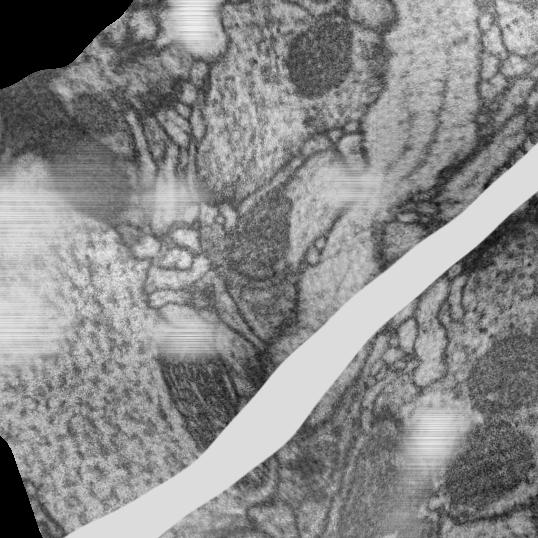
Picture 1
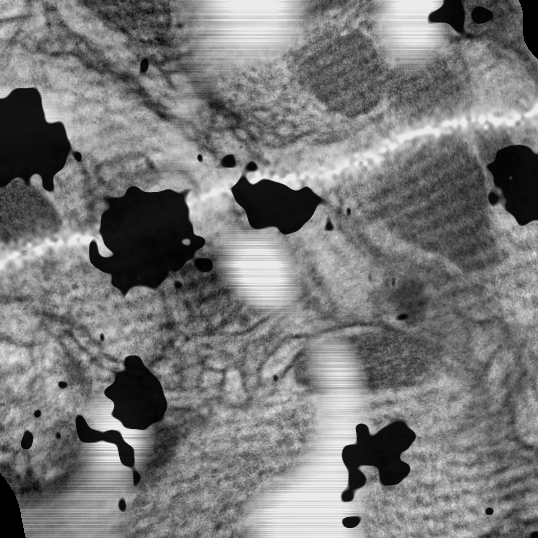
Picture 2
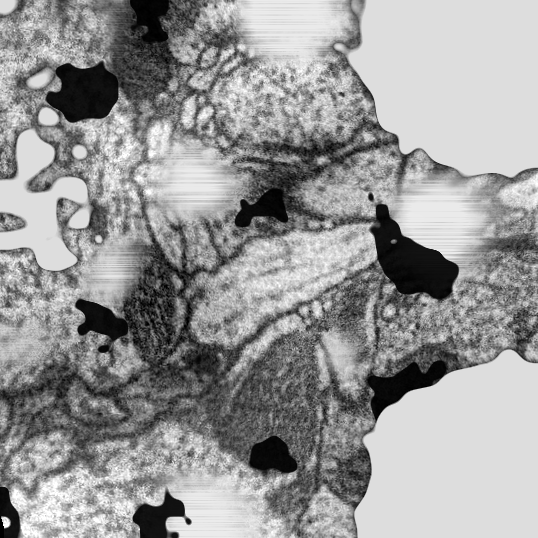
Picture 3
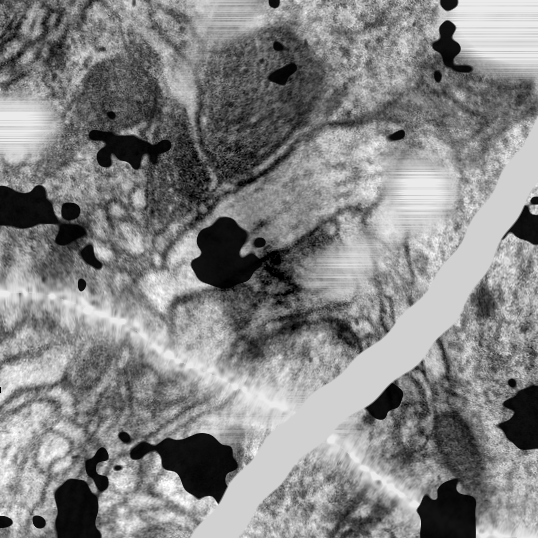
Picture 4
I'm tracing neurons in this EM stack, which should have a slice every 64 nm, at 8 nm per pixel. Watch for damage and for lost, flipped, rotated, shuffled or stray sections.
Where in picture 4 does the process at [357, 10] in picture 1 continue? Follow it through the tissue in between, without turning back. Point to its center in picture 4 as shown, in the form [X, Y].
[124, 475]

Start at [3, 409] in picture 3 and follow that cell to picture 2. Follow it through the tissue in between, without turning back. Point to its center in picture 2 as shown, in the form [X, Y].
[513, 476]

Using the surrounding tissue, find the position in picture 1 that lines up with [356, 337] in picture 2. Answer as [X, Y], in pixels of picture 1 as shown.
[218, 383]

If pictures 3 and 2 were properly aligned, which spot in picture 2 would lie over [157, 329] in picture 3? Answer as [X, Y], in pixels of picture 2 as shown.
[384, 354]

